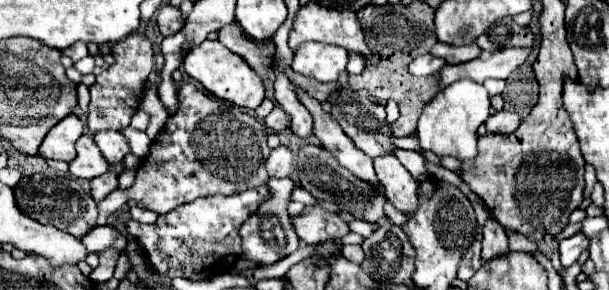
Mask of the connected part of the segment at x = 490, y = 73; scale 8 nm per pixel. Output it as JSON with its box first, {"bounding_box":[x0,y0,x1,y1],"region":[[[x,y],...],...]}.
{"bounding_box":[440,47,530,87],"region":[[[530,47],[526,49],[506,49],[506,51],[482,51],[482,55],[478,59],[472,59],[468,63],[462,63],[462,65],[446,65],[442,71],[440,71],[440,87],[446,87],[454,81],[460,81],[464,77],[476,81],[476,83],[484,83],[486,79],[506,79],[514,69],[518,69],[530,55]]]}

